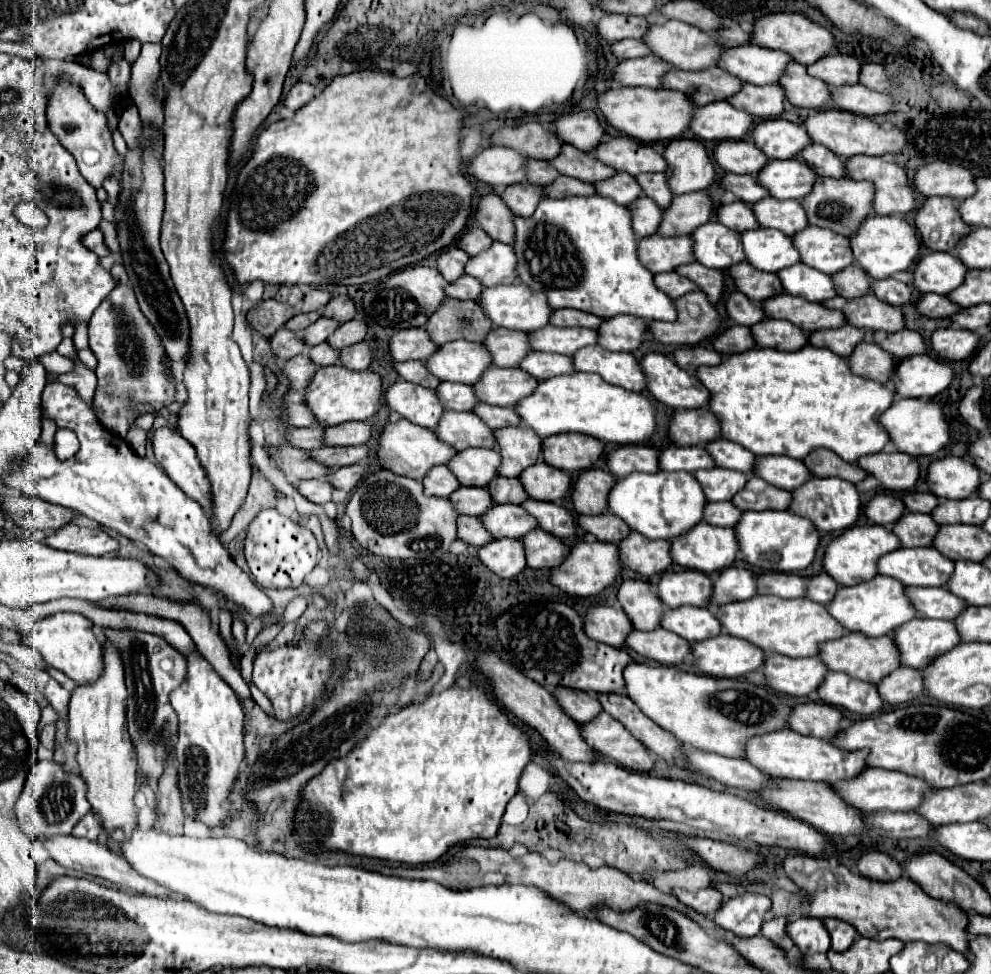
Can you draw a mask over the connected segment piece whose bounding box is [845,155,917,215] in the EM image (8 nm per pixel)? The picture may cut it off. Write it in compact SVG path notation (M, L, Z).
M853 155L845 161L845 177L873 183L873 211L877 215L909 213L917 207L915 191L909 185L905 171L897 163L889 163L881 157Z

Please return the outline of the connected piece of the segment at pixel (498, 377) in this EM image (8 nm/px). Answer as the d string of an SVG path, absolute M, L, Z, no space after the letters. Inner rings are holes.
M491 365L481 375L481 379L471 387L475 391L475 397L487 405L513 407L513 403L533 393L533 387L537 387L537 383L537 379L533 379L529 373L517 367L501 369Z

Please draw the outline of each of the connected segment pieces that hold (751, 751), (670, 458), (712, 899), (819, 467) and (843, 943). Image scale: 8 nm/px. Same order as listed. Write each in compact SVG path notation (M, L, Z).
M783 729L765 735L755 735L745 745L745 759L771 777L789 777L789 779L807 779L807 781L823 781L835 783L841 779L851 779L865 769L865 751L843 751L835 747L831 741L805 737L795 731Z
M669 445L659 453L659 467L663 471L689 471L695 473L697 469L713 469L715 463L709 453L701 445L693 447L677 447Z
M713 887L701 889L697 893L691 893L691 891L685 891L685 889L675 889L673 893L677 895L677 899L683 905L687 905L687 907L691 907L697 913L703 913L703 915L713 915L723 903L723 895Z
M825 449L811 451L803 459L803 463L809 471L813 471L815 477L839 477L851 483L859 483L867 477L867 473L861 467L853 463L845 463L841 457L833 455L833 451L825 451Z
M823 919L823 923L831 935L831 949L833 951L845 951L857 939L857 931L849 923L843 923L839 919Z

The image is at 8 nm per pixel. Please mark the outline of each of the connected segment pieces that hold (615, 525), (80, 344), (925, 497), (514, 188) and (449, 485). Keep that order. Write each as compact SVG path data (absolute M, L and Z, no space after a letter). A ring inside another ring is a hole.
M609 511L601 515L579 515L577 523L581 529L595 535L599 541L607 541L607 543L619 543L631 531L625 521L617 519Z
M71 323L71 325L75 329L75 335L73 335L75 349L85 349L87 347L87 325L83 323Z
M905 493L903 497L903 503L905 503L905 509L907 511L913 511L913 513L931 513L939 499L933 495L933 493Z
M519 183L519 185L509 185L503 195L501 195L503 203L521 217L529 217L537 203L543 199L541 195L541 187L537 185L529 185L529 183Z
M435 465L427 471L423 477L423 491L425 495L435 497L449 497L459 487L457 479L453 479L453 473L445 465Z

